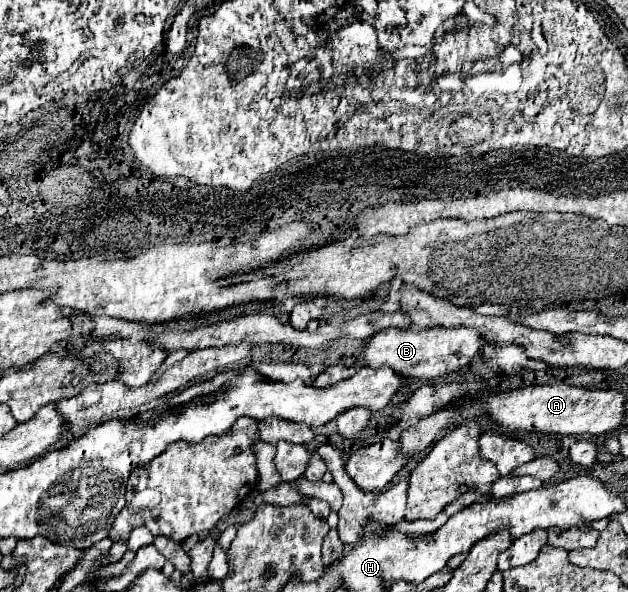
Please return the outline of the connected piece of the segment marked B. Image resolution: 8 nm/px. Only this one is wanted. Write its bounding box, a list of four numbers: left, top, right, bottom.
[356,327,482,379]

